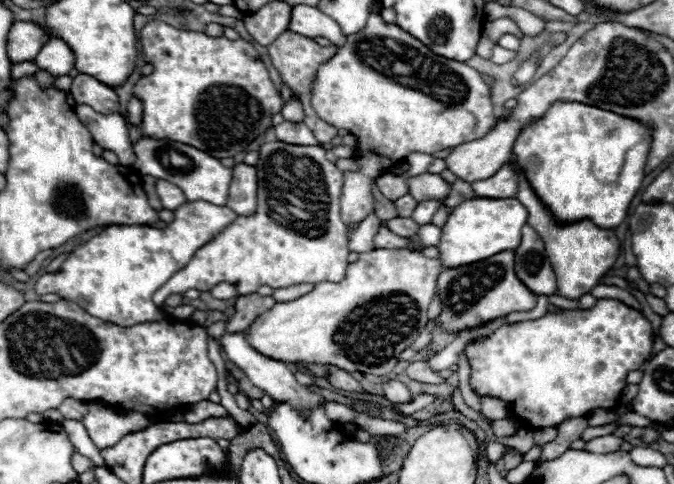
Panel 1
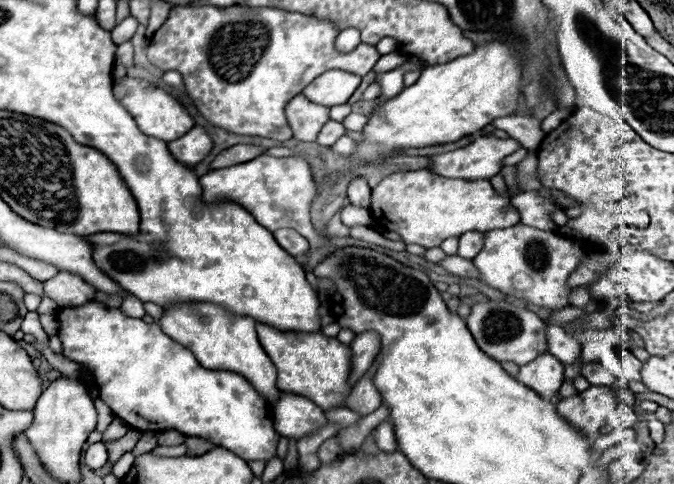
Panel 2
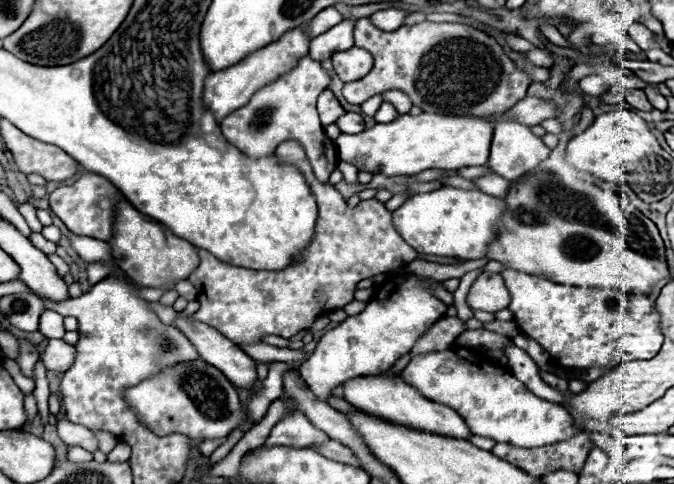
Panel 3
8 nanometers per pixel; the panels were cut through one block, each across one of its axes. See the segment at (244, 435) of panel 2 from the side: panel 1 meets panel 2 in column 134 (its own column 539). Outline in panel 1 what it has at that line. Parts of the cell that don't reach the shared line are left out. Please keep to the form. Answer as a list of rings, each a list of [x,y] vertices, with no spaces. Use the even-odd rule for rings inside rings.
[[[602,298],[596,302],[596,306],[592,310],[572,310],[572,312],[562,312],[562,314],[546,314],[538,320],[528,320],[528,322],[518,322],[518,324],[510,324],[510,326],[502,326],[500,330],[496,330],[492,336],[480,340],[480,342],[472,342],[468,346],[468,362],[470,362],[470,368],[472,368],[472,378],[470,378],[470,384],[474,388],[476,394],[480,396],[492,396],[492,398],[500,398],[508,404],[510,412],[516,414],[518,418],[524,418],[532,428],[556,428],[560,426],[564,420],[568,418],[580,418],[580,416],[586,416],[590,410],[596,410],[596,408],[614,408],[622,390],[624,390],[624,378],[628,372],[632,370],[638,370],[642,366],[642,362],[650,356],[652,352],[652,326],[650,322],[634,308],[626,306],[624,302],[620,300],[614,300],[614,298]]]

